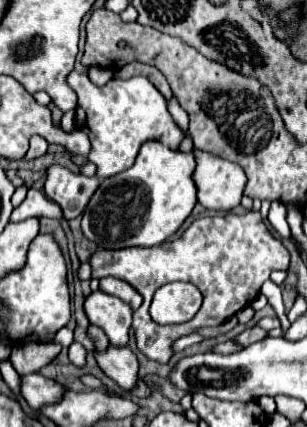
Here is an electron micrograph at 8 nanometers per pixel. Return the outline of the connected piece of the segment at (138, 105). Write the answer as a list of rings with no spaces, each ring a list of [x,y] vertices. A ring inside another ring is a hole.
[[[71,72],[67,76],[67,84],[77,94],[75,108],[75,128],[83,130],[91,140],[89,160],[97,166],[97,174],[101,178],[109,178],[133,166],[135,156],[147,138],[157,138],[169,148],[179,148],[185,132],[177,126],[167,110],[165,96],[145,78],[133,76],[129,80],[111,78],[105,86],[93,86],[87,74]]]

